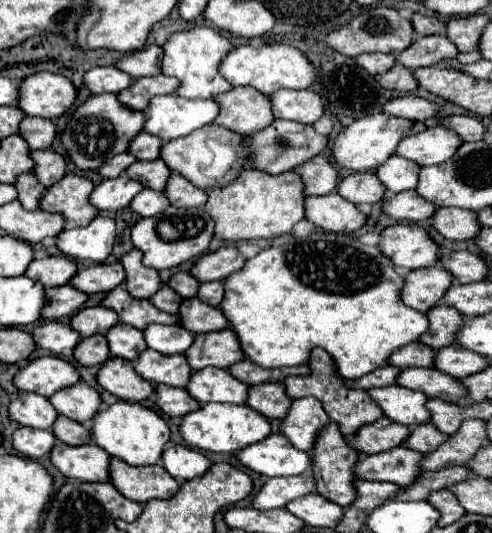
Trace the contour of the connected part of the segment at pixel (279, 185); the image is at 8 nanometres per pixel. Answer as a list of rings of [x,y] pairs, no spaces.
[[[243,170],[239,178],[231,186],[215,188],[209,192],[209,200],[205,210],[215,218],[215,236],[221,240],[253,240],[253,238],[275,238],[283,234],[291,234],[293,226],[305,218],[305,184],[297,172],[283,172],[283,174],[267,174],[263,170]]]

